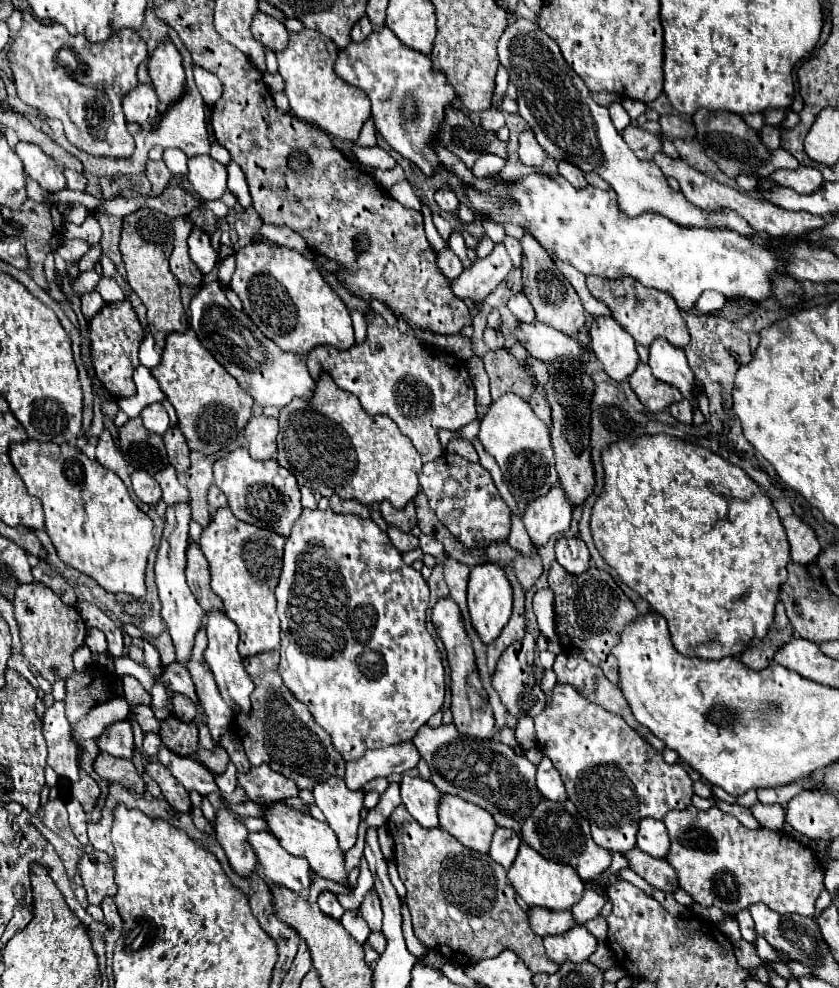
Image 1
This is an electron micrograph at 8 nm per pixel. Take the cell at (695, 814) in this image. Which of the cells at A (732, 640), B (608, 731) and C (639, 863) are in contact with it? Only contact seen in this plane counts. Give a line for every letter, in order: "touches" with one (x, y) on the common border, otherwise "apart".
A: apart
B: touches (676, 809)
C: touches (674, 870)

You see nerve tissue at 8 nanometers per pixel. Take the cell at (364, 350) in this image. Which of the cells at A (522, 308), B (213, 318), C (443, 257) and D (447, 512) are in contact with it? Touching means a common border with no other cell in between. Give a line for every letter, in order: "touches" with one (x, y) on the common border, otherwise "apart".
A: apart
B: touches (308, 370)
C: apart
D: touches (435, 458)

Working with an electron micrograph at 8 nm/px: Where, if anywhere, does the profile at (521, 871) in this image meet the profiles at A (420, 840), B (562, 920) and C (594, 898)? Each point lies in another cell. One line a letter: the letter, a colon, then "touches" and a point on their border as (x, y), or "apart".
A: touches (510, 881)
B: touches (549, 908)
C: touches (578, 901)

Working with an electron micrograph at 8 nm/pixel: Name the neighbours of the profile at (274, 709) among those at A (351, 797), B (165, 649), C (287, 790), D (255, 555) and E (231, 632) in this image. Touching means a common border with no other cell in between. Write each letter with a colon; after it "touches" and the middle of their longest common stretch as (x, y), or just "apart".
A: touches (326, 779)
B: apart
C: touches (279, 773)
D: touches (260, 652)
E: touches (251, 692)

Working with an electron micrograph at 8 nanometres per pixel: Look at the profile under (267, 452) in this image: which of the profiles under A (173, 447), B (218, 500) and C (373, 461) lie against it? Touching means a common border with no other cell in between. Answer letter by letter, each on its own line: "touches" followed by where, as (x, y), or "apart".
A: apart
B: apart
C: touches (276, 438)

